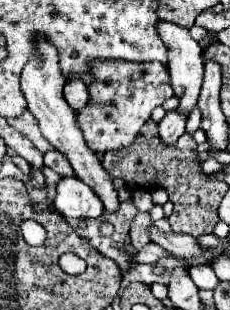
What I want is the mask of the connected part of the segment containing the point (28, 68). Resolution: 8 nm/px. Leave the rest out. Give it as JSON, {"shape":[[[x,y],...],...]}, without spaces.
{"shape":[[[39,40],[37,52],[29,58],[29,62],[25,64],[25,70],[21,72],[21,90],[23,90],[25,98],[27,98],[27,108],[29,108],[29,112],[37,118],[43,136],[45,136],[59,152],[63,152],[63,154],[69,158],[75,174],[99,194],[99,198],[103,200],[105,210],[107,210],[107,212],[115,212],[115,210],[119,208],[117,190],[113,188],[111,178],[109,178],[109,174],[103,170],[97,154],[85,144],[83,132],[77,128],[77,116],[75,116],[73,108],[67,104],[67,100],[65,100],[65,96],[63,96],[63,86],[65,86],[65,82],[67,82],[67,78],[63,76],[63,72],[61,72],[61,68],[59,68],[57,50],[55,50],[51,44]]]}

